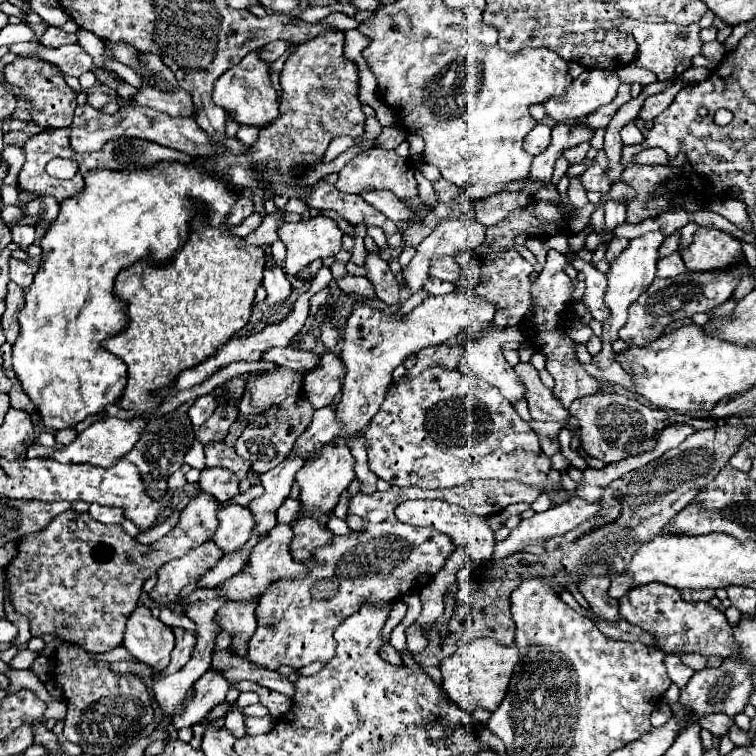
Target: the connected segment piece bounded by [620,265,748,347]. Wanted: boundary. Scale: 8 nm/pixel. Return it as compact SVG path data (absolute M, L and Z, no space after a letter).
M738 265L738 267L732 267L728 271L720 271L720 273L686 271L678 277L672 277L672 279L656 277L652 281L652 285L638 297L638 301L634 301L630 305L628 323L620 329L620 339L624 343L628 343L630 347L656 341L664 333L666 325L680 321L680 319L686 319L686 317L692 317L696 313L710 311L710 309L722 305L724 301L728 301L732 291L740 283L740 277L746 273L748 273L748 265Z

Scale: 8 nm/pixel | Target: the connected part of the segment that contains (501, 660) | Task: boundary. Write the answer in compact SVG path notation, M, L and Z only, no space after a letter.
M476 639L456 649L452 657L442 659L438 669L442 673L444 691L458 707L466 709L468 713L472 713L476 707L482 707L492 713L506 695L516 663L518 663L518 649L514 645L502 647L494 639Z

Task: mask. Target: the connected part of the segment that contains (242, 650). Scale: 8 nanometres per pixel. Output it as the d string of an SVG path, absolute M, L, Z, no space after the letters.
M226 601L226 605L218 609L218 625L220 629L234 635L230 649L234 649L238 657L246 657L248 639L254 635L256 629L256 617L254 617L256 603L258 601L242 601L242 603Z

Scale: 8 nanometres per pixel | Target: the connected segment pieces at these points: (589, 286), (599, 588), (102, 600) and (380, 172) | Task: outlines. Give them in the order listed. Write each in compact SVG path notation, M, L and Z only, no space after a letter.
M569 251L566 258L586 277L586 291L582 295L582 301L588 305L594 319L604 321L608 317L608 307L604 305L604 299L602 299L604 293L606 293L606 275L602 275L590 263L576 258L576 254L571 251Z
M590 575L590 577L584 577L584 581L580 583L580 593L590 603L590 609L596 617L616 623L616 621L620 621L618 601L608 595L608 587L610 587L608 577L592 577Z
M200 493L180 513L178 525L152 545L140 545L120 525L102 525L88 513L60 513L44 531L18 543L18 555L8 565L12 605L30 621L32 637L54 633L88 653L104 653L122 643L126 619L134 611L144 581L168 561L214 537L218 501Z
M366 149L362 153L358 153L354 159L350 159L344 165L344 169L338 173L336 189L340 189L342 193L350 193L350 195L360 195L364 191L388 189L398 199L408 199L408 197L418 195L418 183L414 179L414 173L416 173L416 167L414 167L414 163L408 157L396 155L396 151Z

